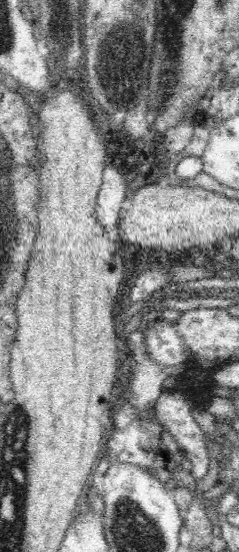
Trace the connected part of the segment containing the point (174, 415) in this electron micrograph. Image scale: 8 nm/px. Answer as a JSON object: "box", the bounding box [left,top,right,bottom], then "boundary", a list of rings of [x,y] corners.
{"box":[154,390,210,481],"boundary":[[[163,390],[154,406],[156,418],[182,447],[192,465],[196,481],[204,479],[210,467],[205,435],[192,417],[193,407],[182,391]]]}

